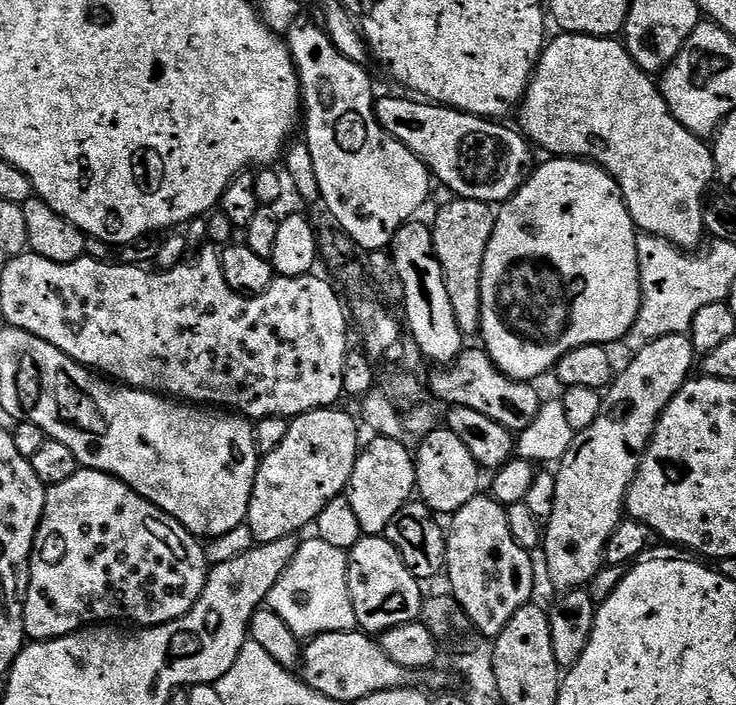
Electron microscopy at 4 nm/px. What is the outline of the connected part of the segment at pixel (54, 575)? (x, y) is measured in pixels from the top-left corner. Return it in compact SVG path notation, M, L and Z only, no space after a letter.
M81 467L79 472L74 474L74 478L66 478L66 482L58 482L57 484L51 485L47 489L44 498L44 513L40 519L40 525L36 531L36 540L32 544L32 560L28 563L28 587L24 594L24 634L29 641L39 642L42 640L56 640L59 636L68 636L71 632L79 632L89 626L95 625L97 622L112 622L108 620L133 620L133 625L143 626L145 628L157 628L159 624L169 624L174 622L178 618L182 618L185 614L191 610L192 607L198 602L198 598L202 594L204 584L208 581L208 574L210 571L210 560L204 557L204 548L199 539L193 536L192 533L186 530L186 526L182 526L177 522L170 514L166 514L158 506L154 506L146 498L142 498L133 488L126 486L118 478L114 478L110 474L105 472L99 472L93 468Z

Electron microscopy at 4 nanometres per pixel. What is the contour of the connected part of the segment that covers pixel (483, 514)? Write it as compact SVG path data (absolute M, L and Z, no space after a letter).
M477 494L466 506L451 513L452 525L447 525L446 577L451 595L461 604L470 622L481 637L495 638L502 634L506 622L533 599L532 587L536 572L532 569L529 549L514 542L510 534L508 509L491 494Z

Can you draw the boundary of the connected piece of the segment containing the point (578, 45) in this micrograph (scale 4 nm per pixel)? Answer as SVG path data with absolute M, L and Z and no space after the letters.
M580 32L556 35L560 36L545 43L528 92L520 101L519 131L537 149L545 148L553 157L590 160L605 168L619 184L632 222L641 233L661 236L685 250L699 249L700 239L706 236L704 201L718 176L713 149L674 118L657 81L639 68L619 39L583 36Z

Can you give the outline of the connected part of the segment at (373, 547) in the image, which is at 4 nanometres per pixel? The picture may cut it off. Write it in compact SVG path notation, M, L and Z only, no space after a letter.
M361 535L360 541L348 553L348 585L350 602L354 606L356 623L369 634L383 634L394 626L414 624L421 619L426 599L420 593L421 581L402 562L402 554L394 550L385 536Z

